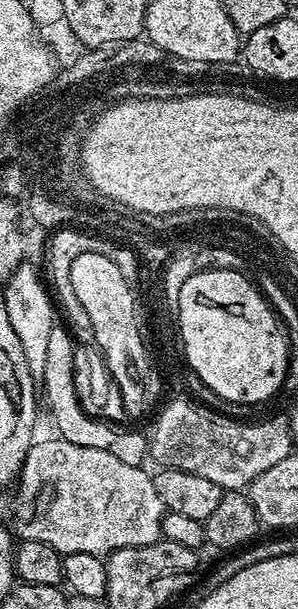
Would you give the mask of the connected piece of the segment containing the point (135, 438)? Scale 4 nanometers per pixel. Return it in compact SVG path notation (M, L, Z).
M58 325L50 333L46 353L46 365L42 376L42 399L48 402L48 411L56 422L55 434L74 445L82 445L86 449L102 449L102 453L111 453L125 465L144 467L150 455L150 439L140 431L131 431L128 425L105 423L103 419L90 417L82 409L74 389L74 353L78 346L71 330L67 326Z

